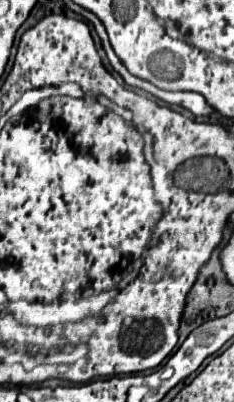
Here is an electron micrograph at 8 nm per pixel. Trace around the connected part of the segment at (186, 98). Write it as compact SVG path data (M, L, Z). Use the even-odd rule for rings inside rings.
M105 36L105 46L103 46L103 50L107 52L107 58L109 58L111 66L123 76L123 80L125 80L129 86L141 88L141 90L145 90L145 92L149 92L149 94L153 94L153 96L157 96L157 98L161 98L161 100L167 102L167 104L183 106L183 108L191 110L195 116L209 116L209 114L215 112L215 108L213 108L201 94L197 94L197 92L165 92L165 90L153 86L151 82L133 76L133 74L123 66L123 62L117 58L117 54L113 52L113 48L111 48L109 40L107 40L107 36Z

